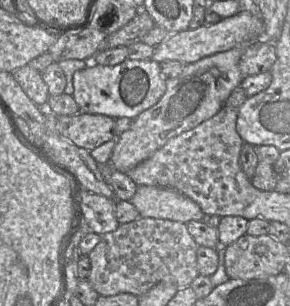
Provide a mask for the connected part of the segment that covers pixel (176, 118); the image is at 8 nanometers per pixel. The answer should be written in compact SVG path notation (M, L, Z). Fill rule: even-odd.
M244 41L232 49L187 64L178 77L168 79L166 92L161 99L139 114L132 126L118 135L110 157L110 164L118 171L128 173L163 147L171 138L217 114L225 105L231 92L243 80L239 62L244 50L252 42Z

